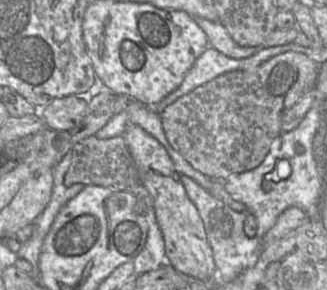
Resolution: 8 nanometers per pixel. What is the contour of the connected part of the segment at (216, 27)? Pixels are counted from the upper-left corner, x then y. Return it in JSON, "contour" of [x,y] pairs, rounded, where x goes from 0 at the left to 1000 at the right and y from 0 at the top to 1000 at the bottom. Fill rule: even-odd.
{"contour":[[[590,59],[590,62],[596,76],[621,100],[621,107],[633,121],[639,155],[642,155],[639,162],[657,166],[661,172],[673,176],[691,193],[700,193],[716,203],[755,200],[777,190],[792,172],[792,166],[810,166],[810,162],[734,159],[713,138],[713,131],[706,128],[694,100],[670,72],[667,76],[645,72],[615,59]]]}

